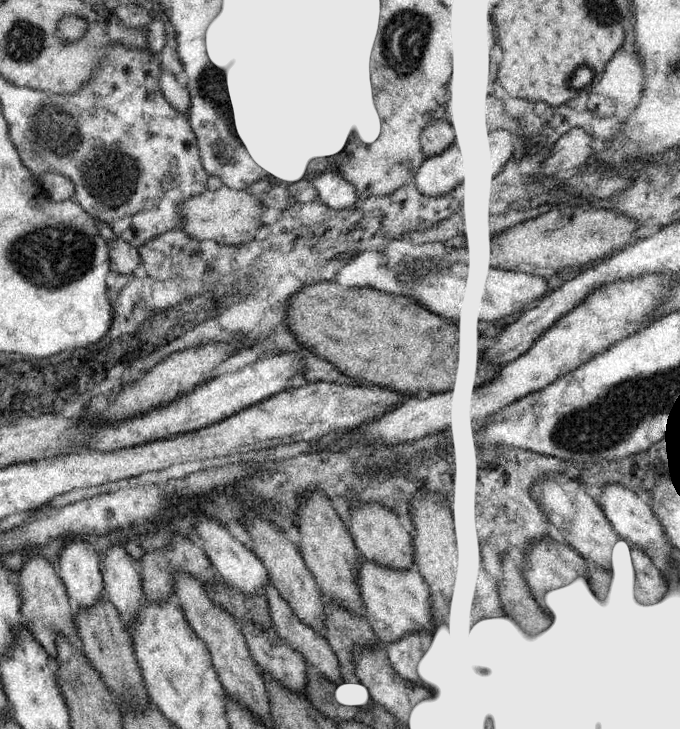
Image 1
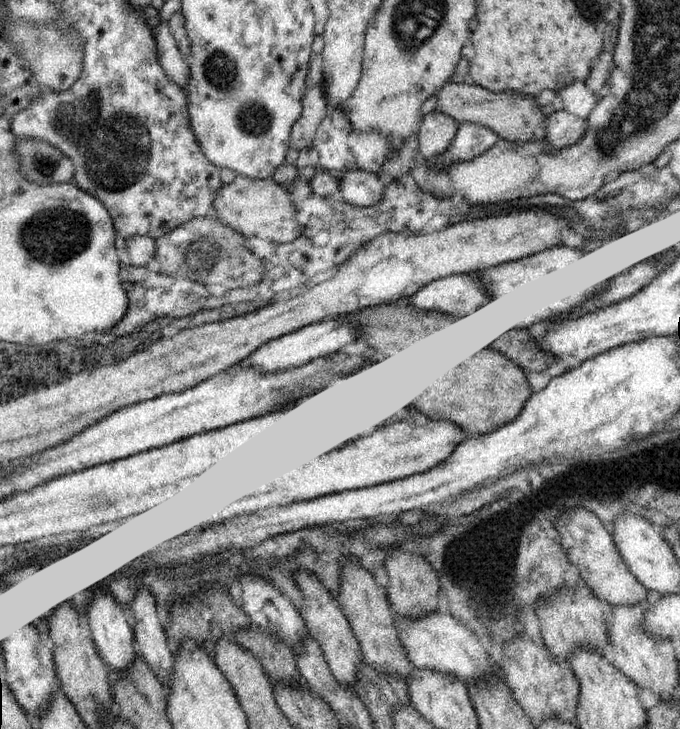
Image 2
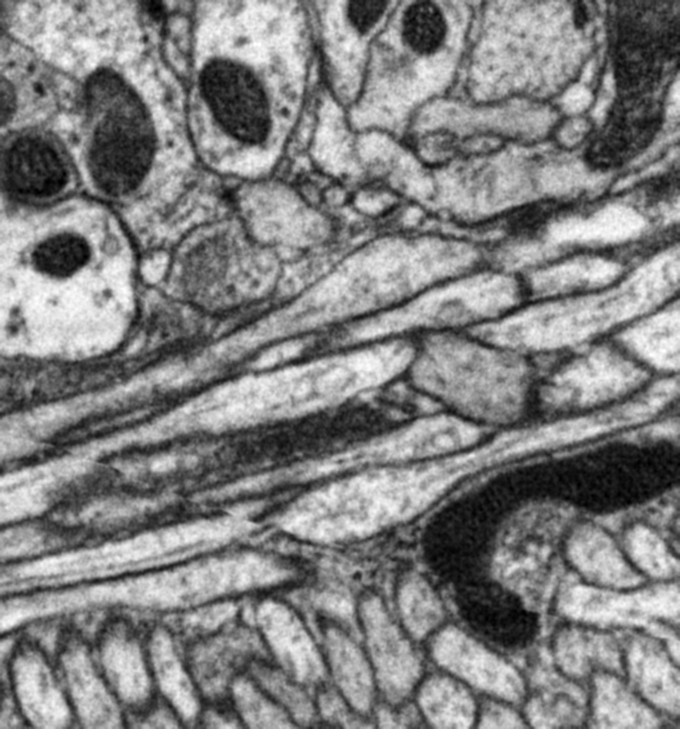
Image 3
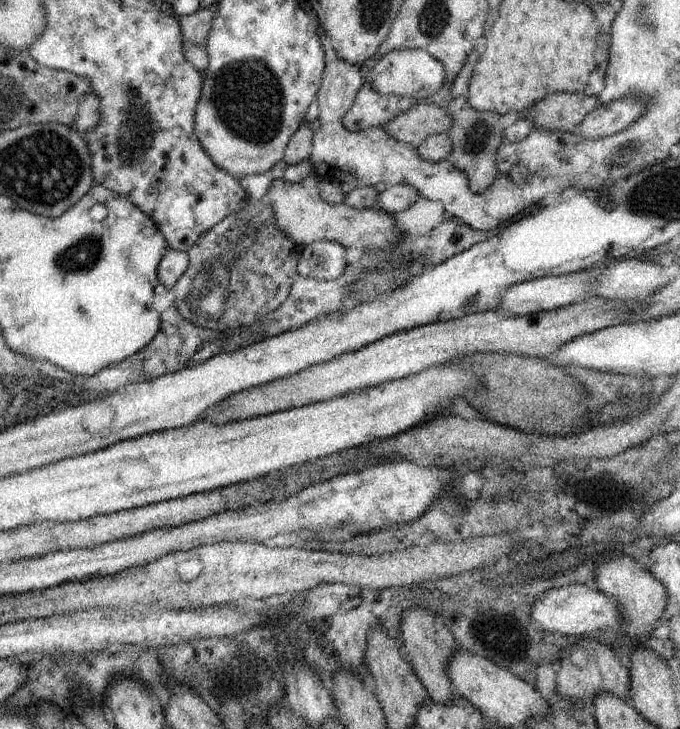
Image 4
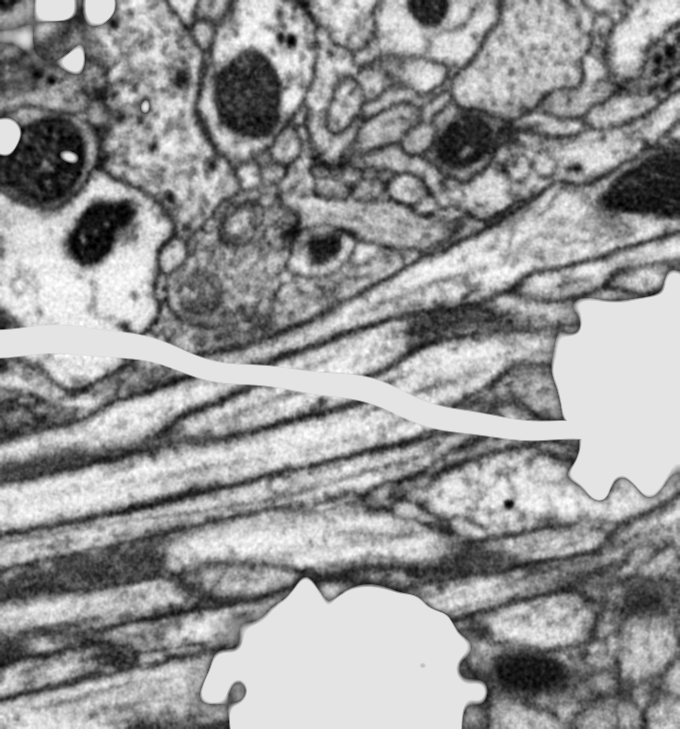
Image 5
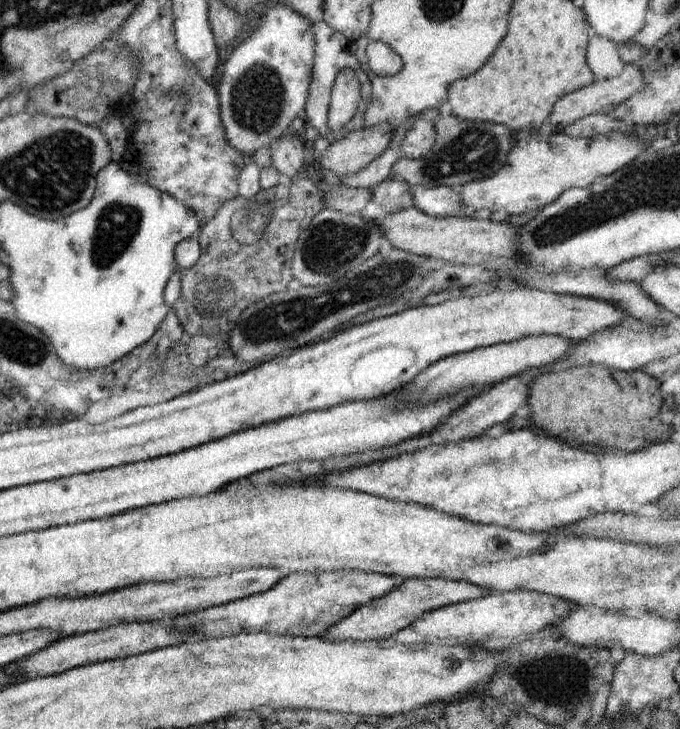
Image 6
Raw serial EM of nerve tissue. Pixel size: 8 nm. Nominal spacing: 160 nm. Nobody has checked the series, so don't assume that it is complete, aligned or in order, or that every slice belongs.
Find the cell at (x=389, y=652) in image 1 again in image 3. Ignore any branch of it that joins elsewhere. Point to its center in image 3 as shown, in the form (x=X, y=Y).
(x=449, y=705)

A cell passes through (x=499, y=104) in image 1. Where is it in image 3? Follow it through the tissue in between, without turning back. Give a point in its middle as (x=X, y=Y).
(x=518, y=119)

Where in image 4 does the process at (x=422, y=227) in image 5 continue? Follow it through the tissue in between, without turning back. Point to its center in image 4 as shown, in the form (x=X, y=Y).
(x=300, y=213)

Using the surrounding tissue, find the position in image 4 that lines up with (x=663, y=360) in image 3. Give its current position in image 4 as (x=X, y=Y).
(x=671, y=362)

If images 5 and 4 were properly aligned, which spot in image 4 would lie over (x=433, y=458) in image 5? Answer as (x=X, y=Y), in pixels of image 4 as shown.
(x=426, y=452)

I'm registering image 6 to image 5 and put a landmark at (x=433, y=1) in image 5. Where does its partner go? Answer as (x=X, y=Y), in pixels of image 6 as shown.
(x=440, y=4)

